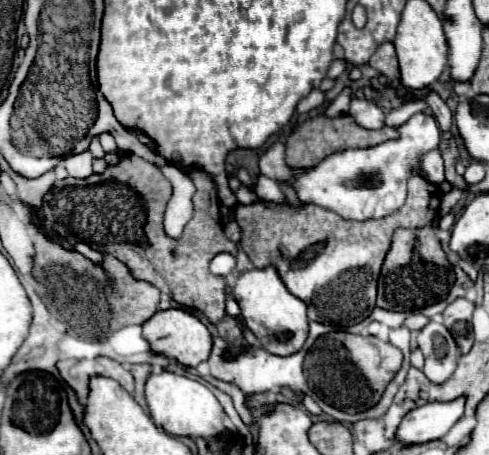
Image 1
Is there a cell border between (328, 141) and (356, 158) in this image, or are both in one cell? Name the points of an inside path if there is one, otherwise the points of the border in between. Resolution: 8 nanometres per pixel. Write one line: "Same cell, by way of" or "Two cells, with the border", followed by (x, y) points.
Two cells, with the border (303, 172), (315, 168), (323, 159), (329, 158), (329, 155), (349, 149), (367, 149), (367, 147), (374, 147), (388, 141)

